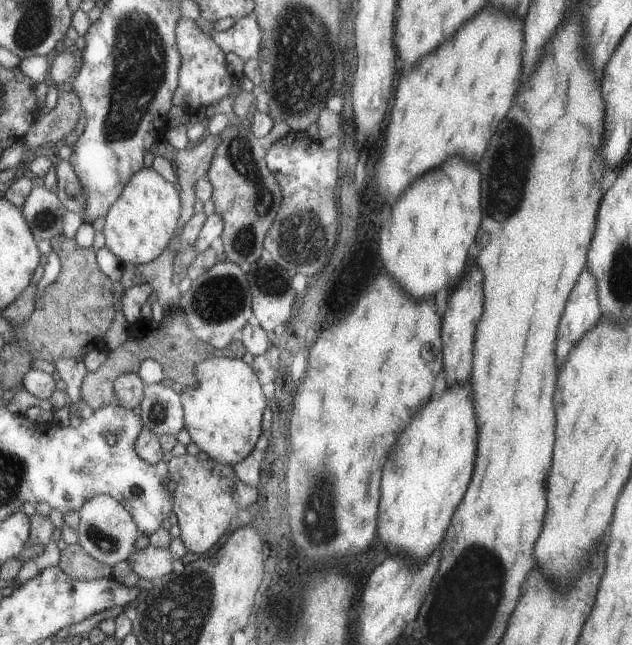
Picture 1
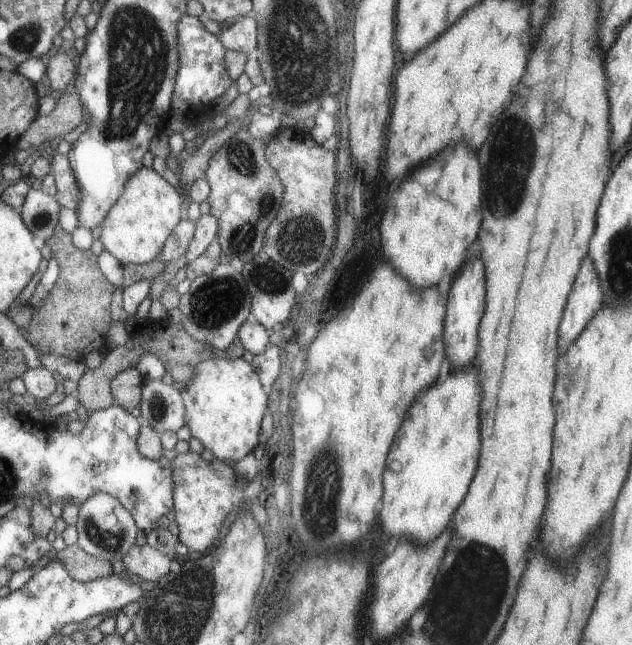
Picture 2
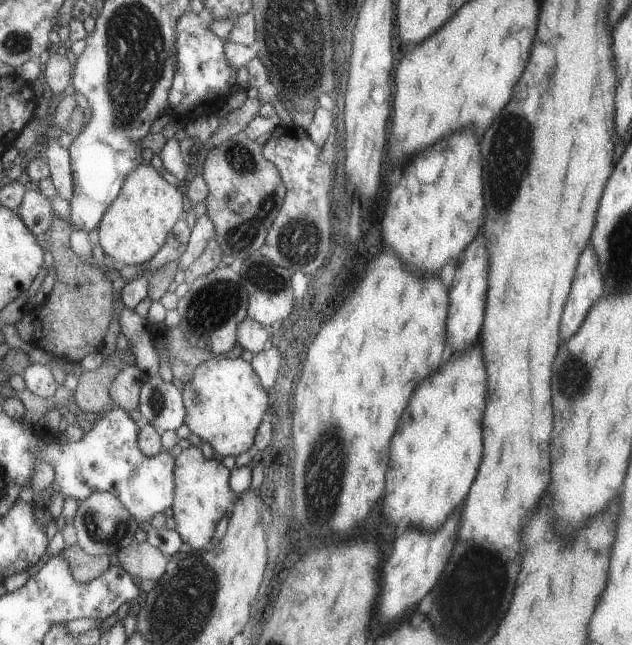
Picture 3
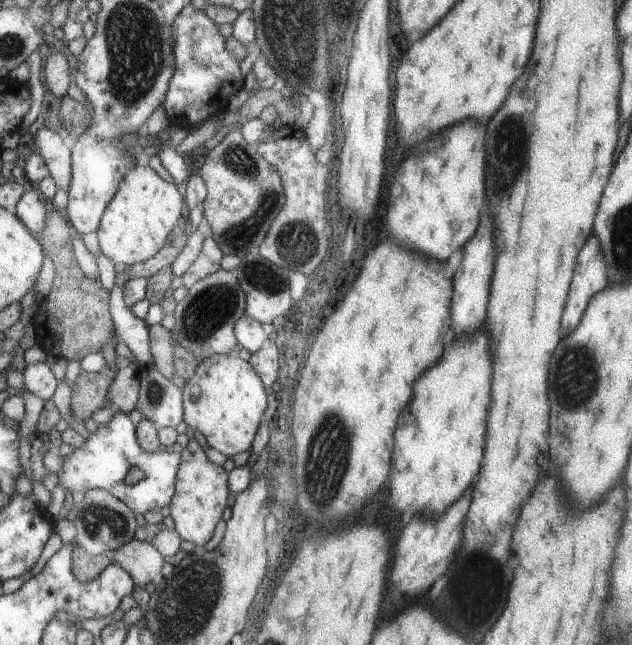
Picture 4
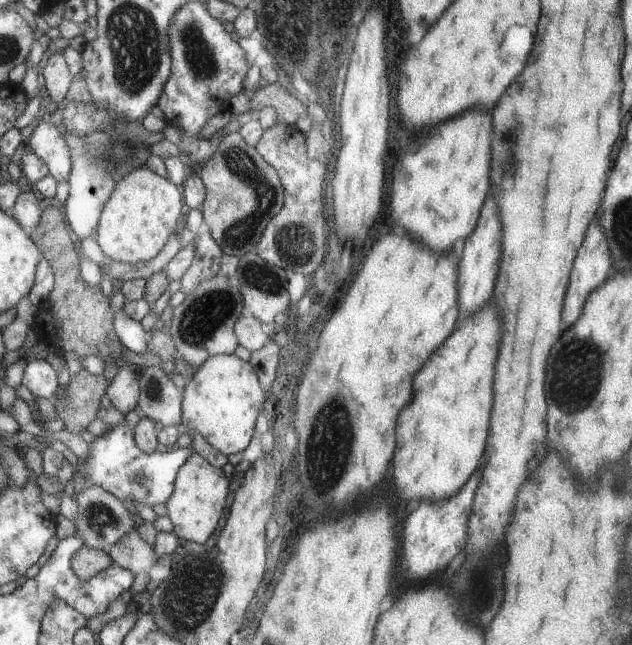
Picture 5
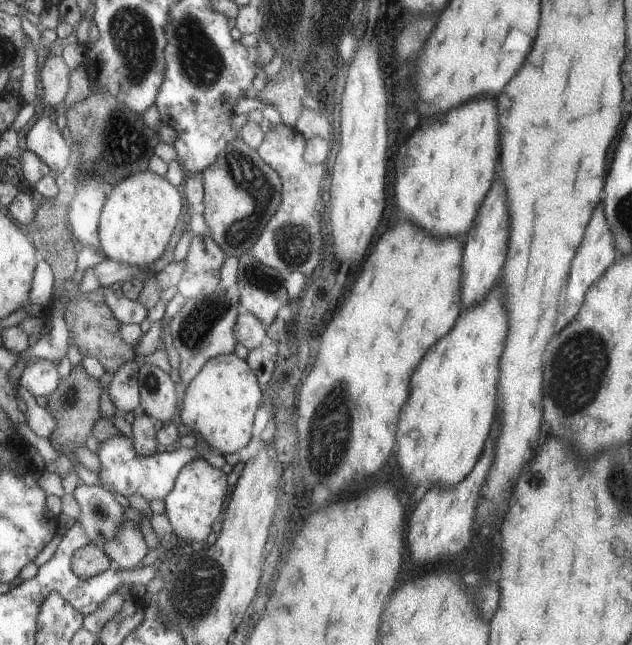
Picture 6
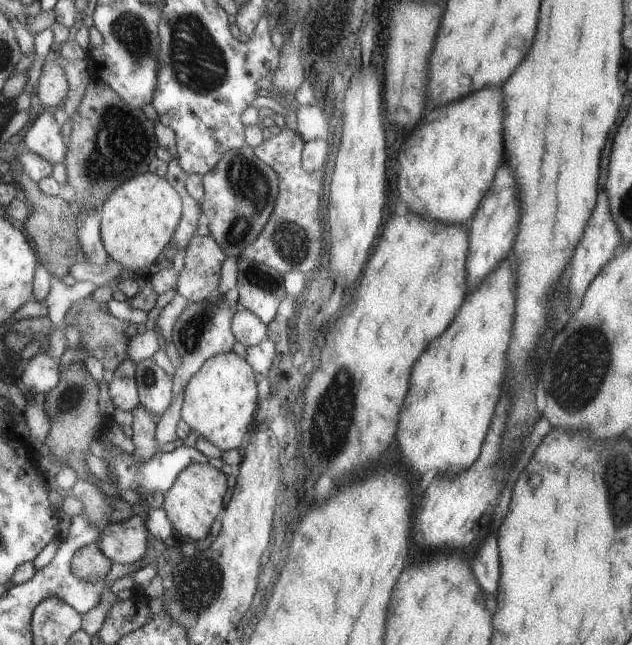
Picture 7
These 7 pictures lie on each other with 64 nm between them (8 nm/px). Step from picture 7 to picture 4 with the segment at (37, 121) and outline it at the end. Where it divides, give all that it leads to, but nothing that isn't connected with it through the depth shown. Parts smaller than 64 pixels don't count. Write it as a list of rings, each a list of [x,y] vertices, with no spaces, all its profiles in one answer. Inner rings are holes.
[[[43,125],[34,136],[33,150],[47,165],[48,176],[55,182],[56,188],[67,192],[71,178],[70,144],[61,140],[54,130]]]

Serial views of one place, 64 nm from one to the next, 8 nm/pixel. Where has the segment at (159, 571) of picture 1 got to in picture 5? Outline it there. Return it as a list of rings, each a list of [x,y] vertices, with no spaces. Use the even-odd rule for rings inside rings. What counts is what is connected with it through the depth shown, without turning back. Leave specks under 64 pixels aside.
[[[135,528],[123,534],[115,544],[107,546],[105,551],[114,566],[130,570],[134,575],[134,582],[129,587],[130,594],[133,596],[143,592],[150,580],[149,570],[157,563],[157,556],[153,548],[138,536]]]

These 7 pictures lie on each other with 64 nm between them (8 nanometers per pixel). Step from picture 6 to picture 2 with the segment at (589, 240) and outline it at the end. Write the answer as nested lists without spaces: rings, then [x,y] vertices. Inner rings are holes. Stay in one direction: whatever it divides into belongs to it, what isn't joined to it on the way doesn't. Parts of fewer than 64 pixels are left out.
[[[588,254],[581,264],[579,278],[575,278],[575,290],[571,290],[571,298],[567,298],[563,322],[559,322],[559,352],[565,352],[579,336],[595,312],[602,308],[603,300],[598,272]]]

